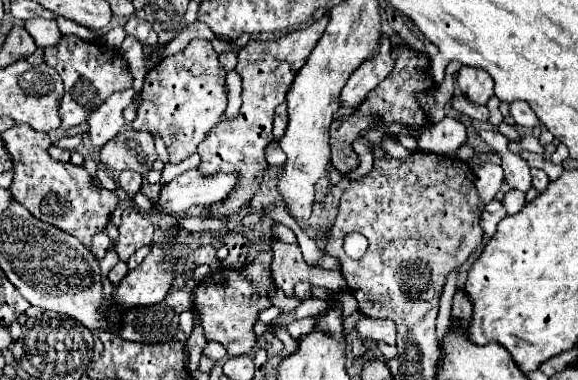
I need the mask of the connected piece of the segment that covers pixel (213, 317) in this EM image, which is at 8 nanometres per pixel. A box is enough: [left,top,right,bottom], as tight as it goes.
[193,251,273,357]

